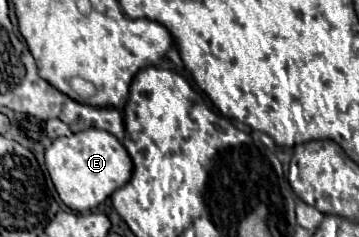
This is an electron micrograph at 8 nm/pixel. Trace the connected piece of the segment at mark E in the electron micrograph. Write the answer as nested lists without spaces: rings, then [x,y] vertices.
[[[85,129],[85,131],[79,131],[79,133],[73,133],[69,137],[59,137],[53,141],[53,145],[45,151],[45,165],[47,165],[47,171],[51,175],[51,181],[61,197],[61,201],[73,209],[73,211],[89,211],[97,205],[101,205],[115,189],[123,187],[129,179],[131,179],[131,173],[133,173],[133,161],[127,153],[127,149],[119,143],[119,139],[103,129]]]

